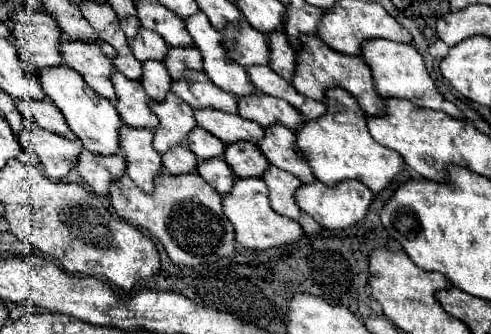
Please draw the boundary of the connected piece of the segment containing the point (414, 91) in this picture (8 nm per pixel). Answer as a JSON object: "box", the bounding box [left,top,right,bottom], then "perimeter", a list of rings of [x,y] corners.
{"box":[362,39,464,119],"perimeter":[[[372,39],[362,45],[362,57],[370,65],[372,75],[374,75],[374,87],[378,89],[378,93],[384,99],[408,99],[408,101],[416,103],[418,107],[444,111],[446,115],[450,115],[454,119],[464,119],[462,111],[438,93],[434,81],[430,79],[430,75],[426,71],[422,55],[412,45],[394,43],[388,39]]]}

